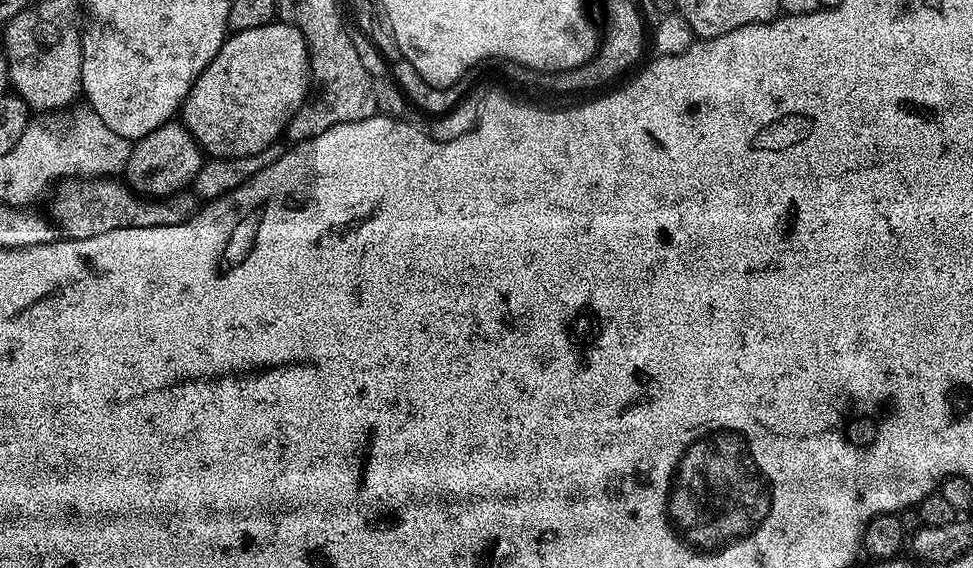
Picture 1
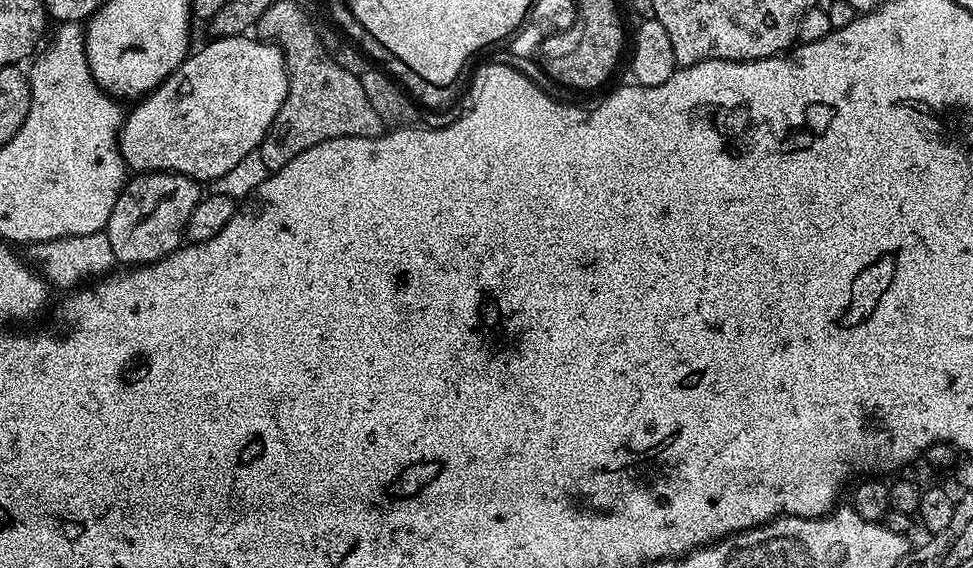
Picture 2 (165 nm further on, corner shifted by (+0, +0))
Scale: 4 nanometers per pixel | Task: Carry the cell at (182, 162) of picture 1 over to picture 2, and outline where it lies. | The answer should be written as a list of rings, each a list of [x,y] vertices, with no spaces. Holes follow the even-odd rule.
[[[145,172],[127,181],[108,219],[110,247],[124,266],[156,264],[181,247],[188,219],[202,198],[201,185],[178,172]]]

